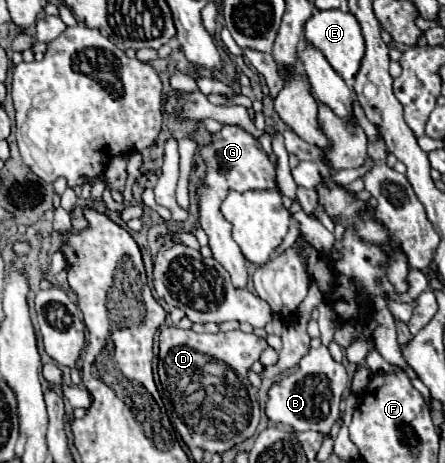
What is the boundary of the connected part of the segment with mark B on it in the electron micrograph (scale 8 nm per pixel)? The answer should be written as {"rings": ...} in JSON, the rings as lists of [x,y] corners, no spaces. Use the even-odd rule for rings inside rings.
{"rings":[[[320,345],[318,349],[310,349],[306,357],[300,359],[296,375],[286,375],[284,379],[272,383],[268,389],[268,401],[266,401],[266,417],[274,423],[290,425],[296,431],[318,431],[322,435],[330,433],[330,427],[340,415],[340,399],[344,389],[348,387],[350,379],[342,363],[336,363],[328,347]]]}

